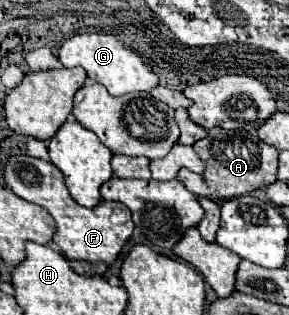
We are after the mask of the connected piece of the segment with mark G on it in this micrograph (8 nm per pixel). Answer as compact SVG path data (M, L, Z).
M75 34L67 38L59 50L59 60L65 68L85 68L87 76L103 84L111 96L123 96L129 92L151 92L159 84L157 74L153 74L143 64L137 53L109 34Z

